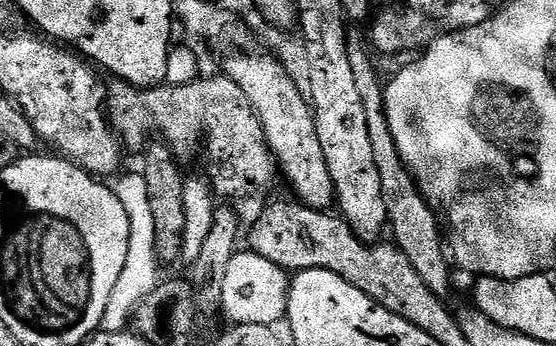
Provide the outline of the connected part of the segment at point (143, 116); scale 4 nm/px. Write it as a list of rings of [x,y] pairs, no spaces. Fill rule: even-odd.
[[[226,73],[216,79],[200,77],[184,87],[160,85],[140,89],[122,81],[109,87],[109,119],[115,134],[131,147],[148,146],[152,137],[161,137],[176,156],[191,151],[191,142],[199,134],[207,135],[206,178],[216,196],[227,199],[247,199],[259,195],[277,179],[275,155],[269,149],[265,129],[241,85]]]

